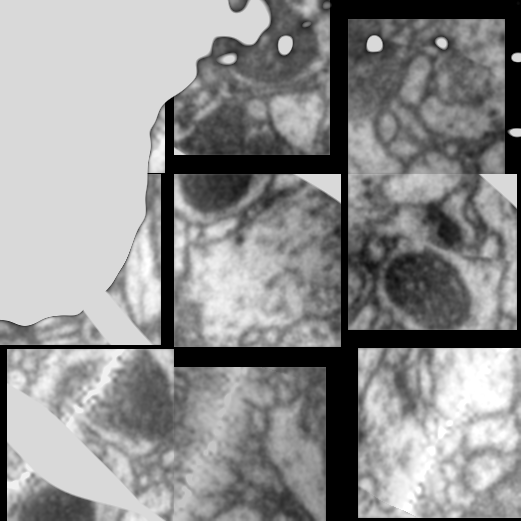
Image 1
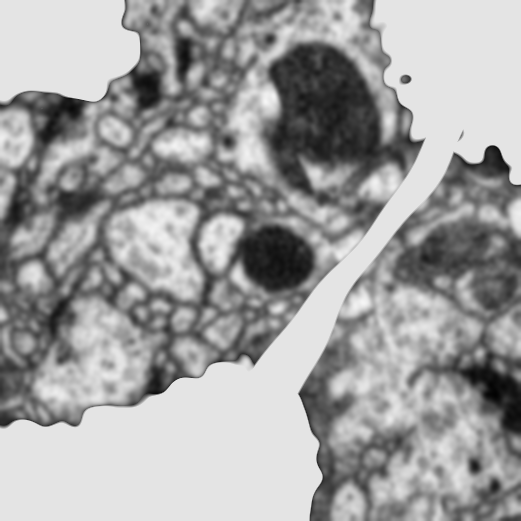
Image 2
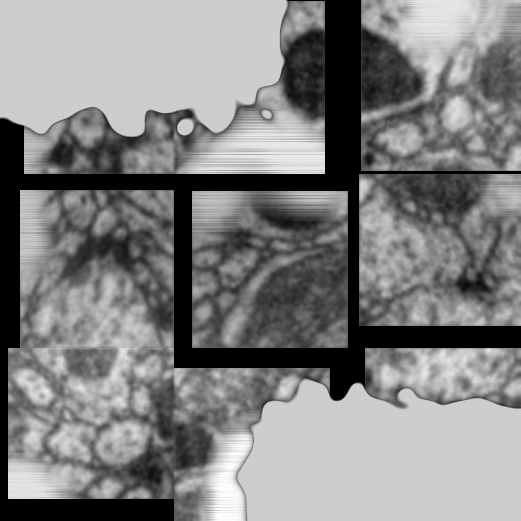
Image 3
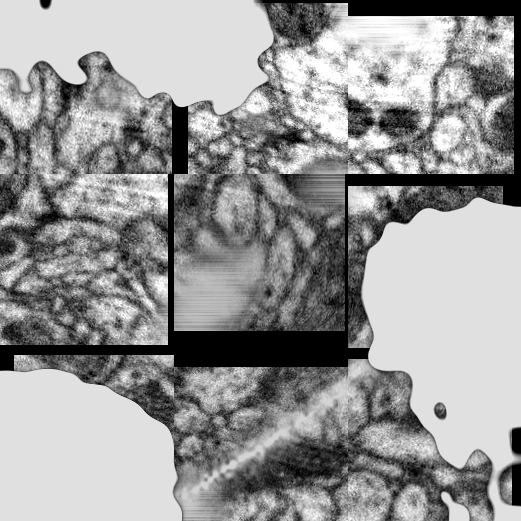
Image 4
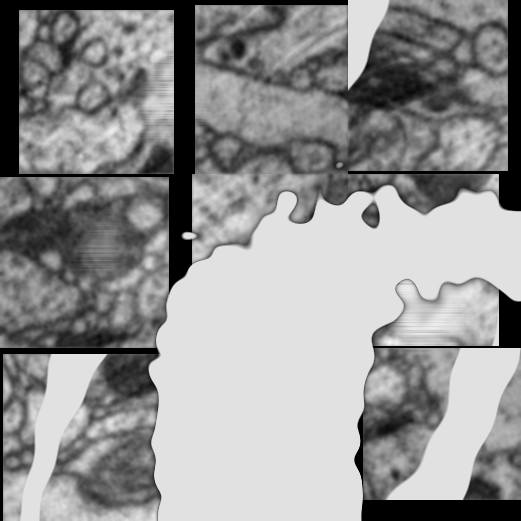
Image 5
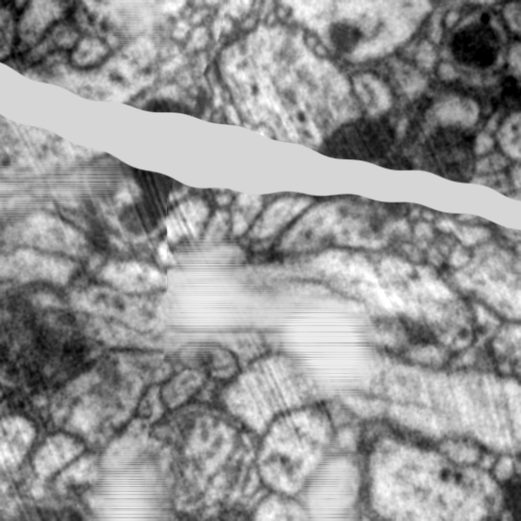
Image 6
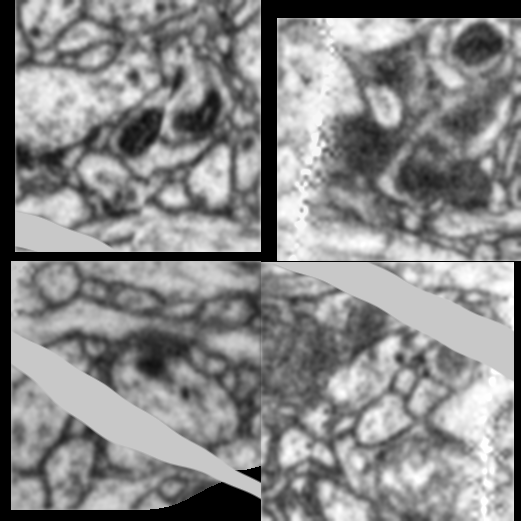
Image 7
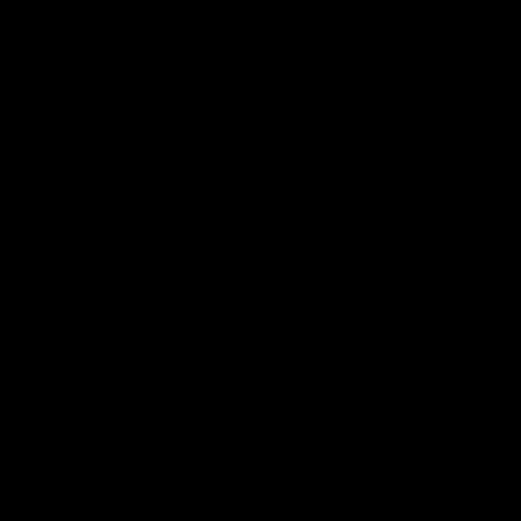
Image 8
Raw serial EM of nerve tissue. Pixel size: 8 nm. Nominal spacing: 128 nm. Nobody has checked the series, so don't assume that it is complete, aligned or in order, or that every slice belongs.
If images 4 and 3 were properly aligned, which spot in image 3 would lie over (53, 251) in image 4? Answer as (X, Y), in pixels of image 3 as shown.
(60, 211)

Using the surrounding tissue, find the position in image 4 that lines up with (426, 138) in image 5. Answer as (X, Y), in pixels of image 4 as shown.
(319, 505)

